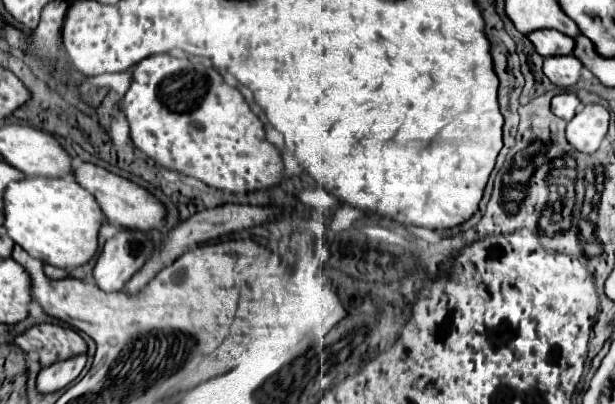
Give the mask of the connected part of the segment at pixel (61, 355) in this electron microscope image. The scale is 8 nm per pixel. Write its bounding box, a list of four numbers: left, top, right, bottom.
[17,324,87,366]

